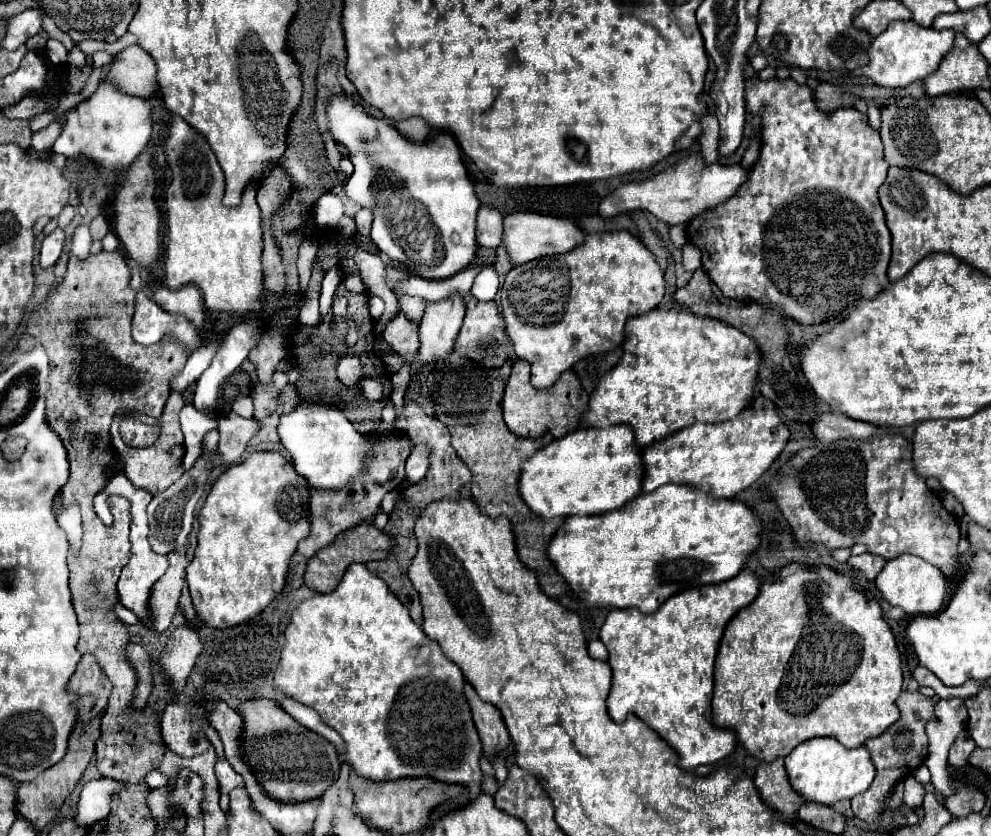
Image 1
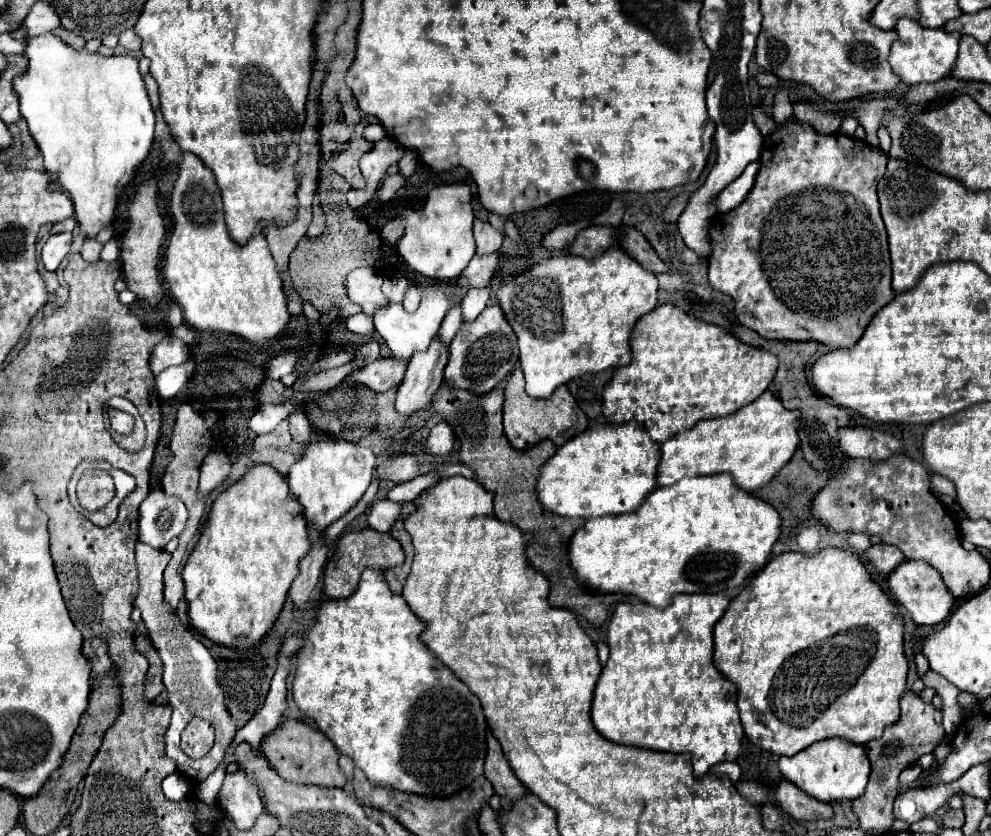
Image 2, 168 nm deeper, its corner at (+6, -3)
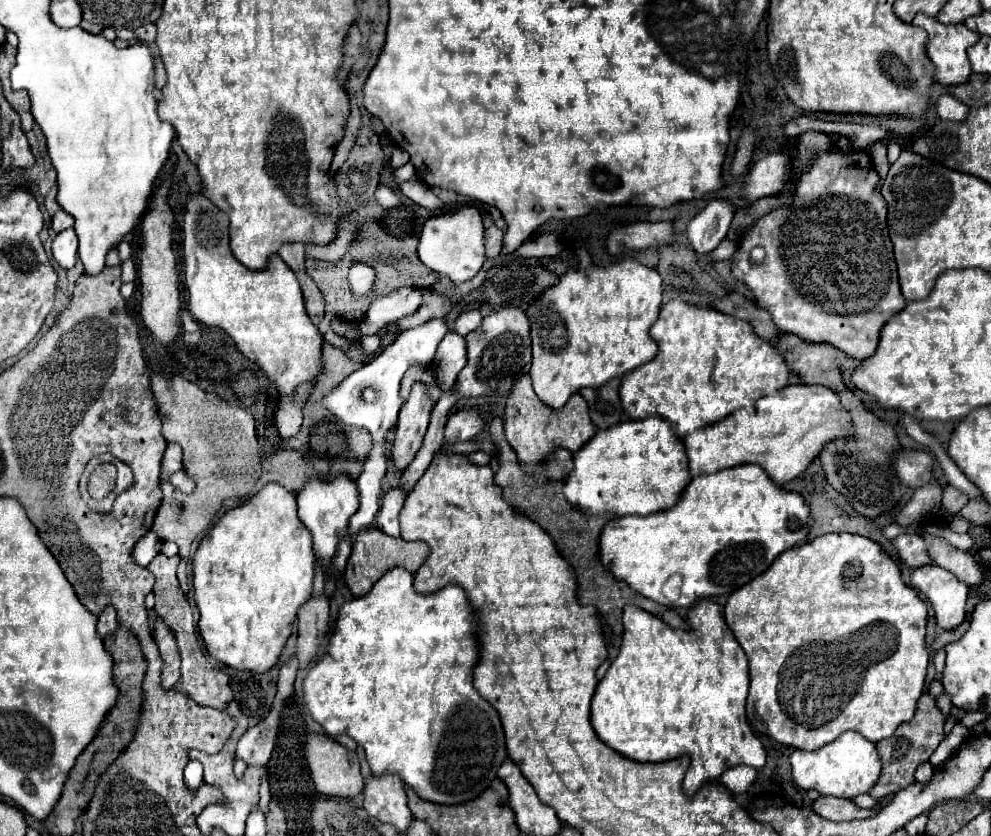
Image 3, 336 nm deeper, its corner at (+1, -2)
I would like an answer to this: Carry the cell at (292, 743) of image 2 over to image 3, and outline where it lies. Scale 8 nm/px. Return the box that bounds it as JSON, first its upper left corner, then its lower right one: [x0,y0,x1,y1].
[304,734,364,798]

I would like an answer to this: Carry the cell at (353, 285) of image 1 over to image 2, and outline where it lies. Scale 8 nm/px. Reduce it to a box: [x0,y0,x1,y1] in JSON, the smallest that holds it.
[289,157,381,317]

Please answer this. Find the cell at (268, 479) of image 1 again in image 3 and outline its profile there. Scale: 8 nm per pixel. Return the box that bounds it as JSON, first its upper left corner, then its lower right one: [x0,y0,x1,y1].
[194,484,314,672]

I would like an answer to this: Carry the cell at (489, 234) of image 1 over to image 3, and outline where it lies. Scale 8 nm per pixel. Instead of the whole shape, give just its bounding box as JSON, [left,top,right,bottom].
[484,226,504,258]

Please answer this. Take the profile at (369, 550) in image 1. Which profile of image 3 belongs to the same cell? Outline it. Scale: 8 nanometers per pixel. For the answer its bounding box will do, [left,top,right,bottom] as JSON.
[344,528,430,596]

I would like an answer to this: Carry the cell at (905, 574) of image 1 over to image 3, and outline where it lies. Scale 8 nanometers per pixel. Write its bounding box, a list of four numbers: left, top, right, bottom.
[910,564,968,630]

